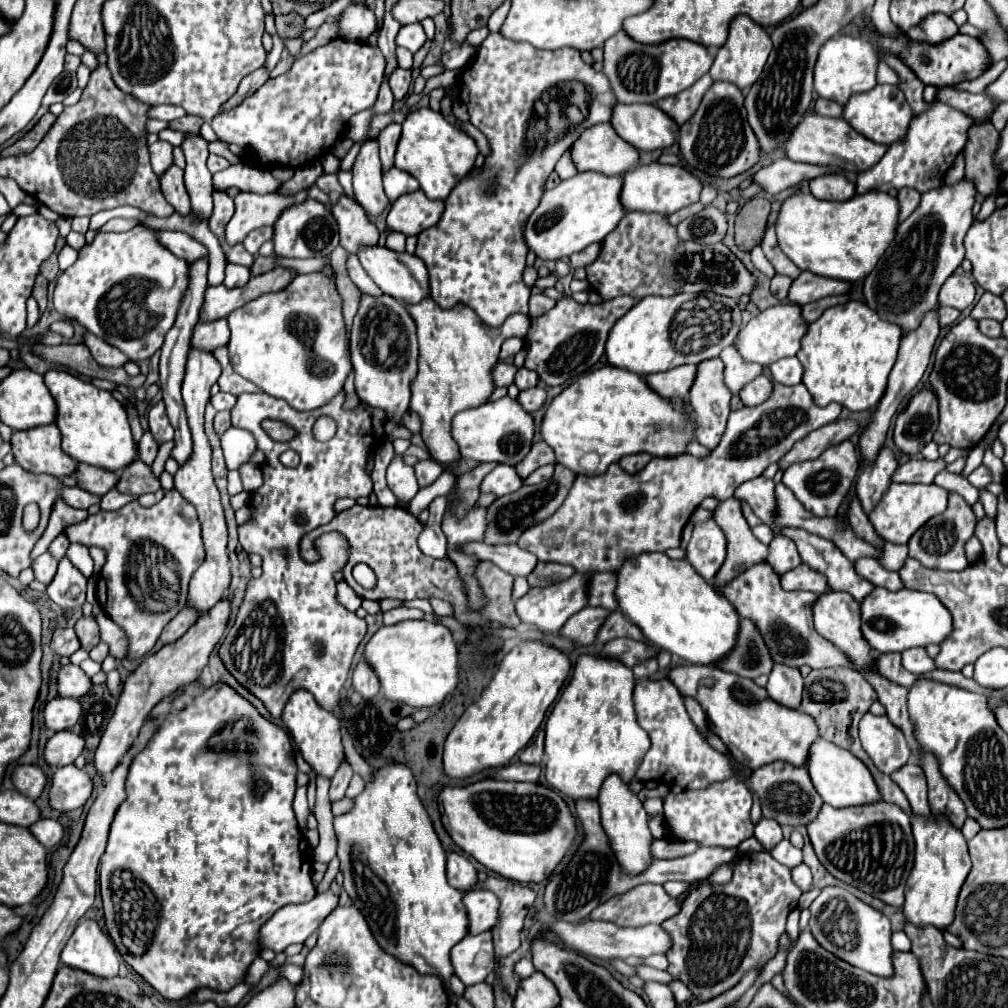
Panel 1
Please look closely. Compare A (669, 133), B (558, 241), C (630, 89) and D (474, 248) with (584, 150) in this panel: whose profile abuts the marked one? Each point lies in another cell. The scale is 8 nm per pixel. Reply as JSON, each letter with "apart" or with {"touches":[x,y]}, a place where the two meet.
{"A":{"touches":[622,137]},"B":{"touches":[600,173]},"C":"apart","D":{"touches":[588,126]}}

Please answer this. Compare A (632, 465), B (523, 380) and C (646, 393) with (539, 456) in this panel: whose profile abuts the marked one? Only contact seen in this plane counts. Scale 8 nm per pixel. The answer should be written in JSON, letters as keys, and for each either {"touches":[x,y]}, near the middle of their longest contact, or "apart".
{"A":"apart","B":"apart","C":{"touches":[551,448]}}

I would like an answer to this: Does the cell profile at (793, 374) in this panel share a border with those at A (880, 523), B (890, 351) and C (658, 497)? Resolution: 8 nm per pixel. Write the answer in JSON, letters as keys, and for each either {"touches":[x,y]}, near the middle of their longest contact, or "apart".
{"A":"apart","B":{"touches":[802,368]},"C":{"touches":[785,385]}}

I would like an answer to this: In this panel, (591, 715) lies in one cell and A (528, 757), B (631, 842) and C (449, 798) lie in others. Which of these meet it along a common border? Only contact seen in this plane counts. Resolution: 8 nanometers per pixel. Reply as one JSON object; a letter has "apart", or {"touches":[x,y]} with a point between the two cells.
{"A":{"touches":[543,747]},"B":{"touches":[609,775]},"C":{"touches":[557,790]}}

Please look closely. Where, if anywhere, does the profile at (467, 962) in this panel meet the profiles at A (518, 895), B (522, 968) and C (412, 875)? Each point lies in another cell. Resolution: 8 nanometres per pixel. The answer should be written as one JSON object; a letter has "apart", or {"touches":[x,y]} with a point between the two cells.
{"A":{"touches":[492,945]},"B":"apart","C":{"touches":[449,953]}}

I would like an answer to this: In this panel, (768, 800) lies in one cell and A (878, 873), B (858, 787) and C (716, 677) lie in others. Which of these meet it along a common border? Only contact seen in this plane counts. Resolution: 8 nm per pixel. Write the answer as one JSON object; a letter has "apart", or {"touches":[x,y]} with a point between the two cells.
{"A":{"touches":[816,816]},"B":{"touches":[814,784]},"C":{"touches":[778,760]}}

